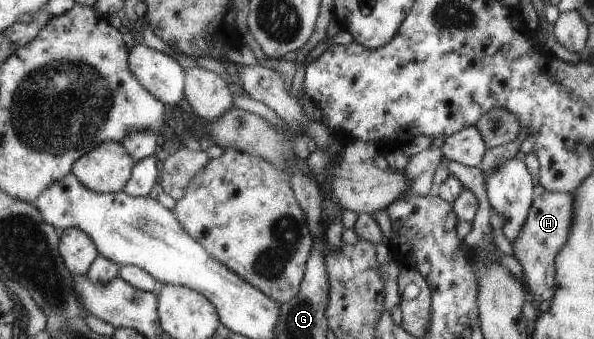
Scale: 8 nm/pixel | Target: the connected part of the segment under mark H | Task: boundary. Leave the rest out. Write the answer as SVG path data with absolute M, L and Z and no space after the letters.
M543 191L532 202L528 210L527 220L515 241L511 241L512 256L522 268L522 280L528 286L532 304L536 307L543 300L554 296L556 290L556 254L567 241L573 222L575 198L573 193L552 193Z

